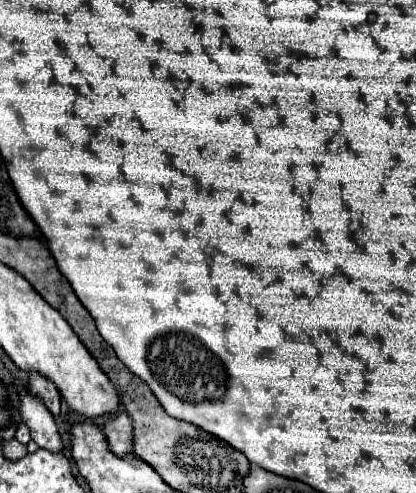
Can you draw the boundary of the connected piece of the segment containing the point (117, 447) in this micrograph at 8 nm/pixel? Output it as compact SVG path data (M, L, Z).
M119 411L113 419L109 419L105 423L105 429L103 429L109 445L111 445L111 451L119 457L125 457L125 455L135 455L133 451L133 425L131 425L131 417L125 413L125 411Z

